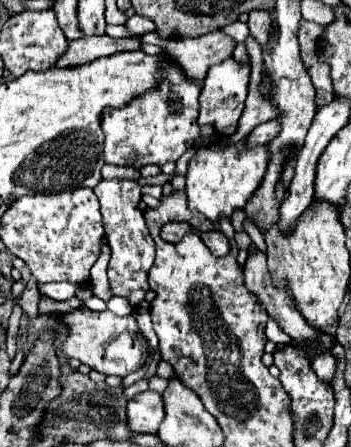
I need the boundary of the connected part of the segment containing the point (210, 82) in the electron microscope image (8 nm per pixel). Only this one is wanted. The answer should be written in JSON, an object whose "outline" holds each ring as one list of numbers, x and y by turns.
{"outline":[[228,58,216,66,212,66,204,78,202,94,200,94,200,124,212,124,218,134,230,136,238,128,238,120,244,110,244,100,248,94,248,78,250,78,250,66,238,64,234,58]]}

